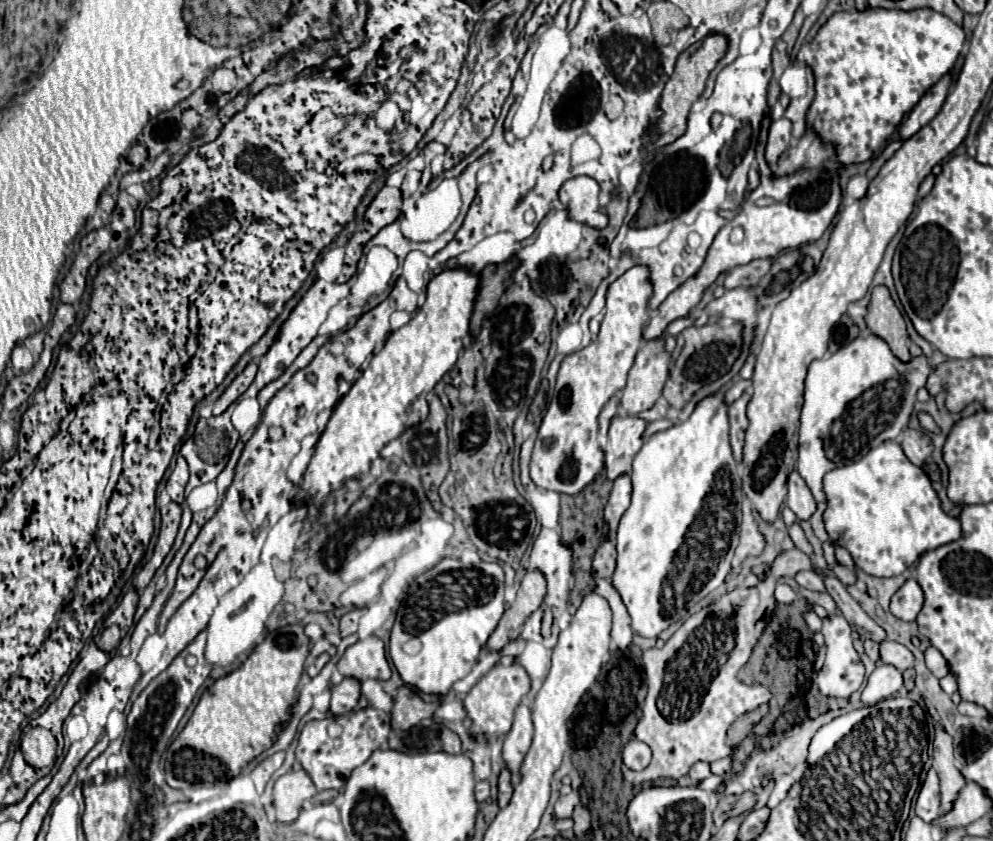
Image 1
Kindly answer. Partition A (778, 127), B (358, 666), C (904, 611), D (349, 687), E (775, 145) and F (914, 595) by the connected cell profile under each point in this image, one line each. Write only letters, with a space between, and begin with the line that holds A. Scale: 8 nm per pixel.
A E
B
C F
D

